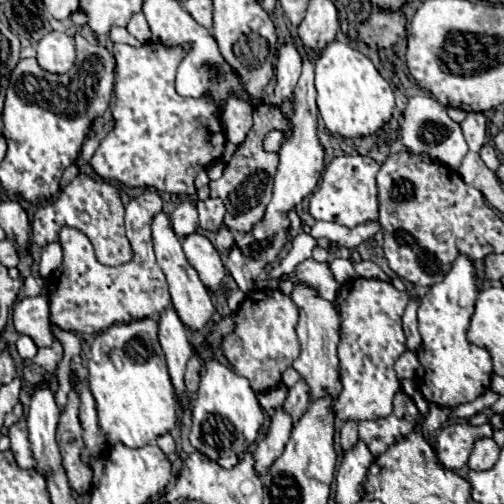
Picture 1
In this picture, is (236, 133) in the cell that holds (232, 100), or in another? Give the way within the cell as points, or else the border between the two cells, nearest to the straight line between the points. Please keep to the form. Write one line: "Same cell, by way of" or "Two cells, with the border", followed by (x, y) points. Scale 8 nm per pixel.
Same cell, by way of (232, 117)

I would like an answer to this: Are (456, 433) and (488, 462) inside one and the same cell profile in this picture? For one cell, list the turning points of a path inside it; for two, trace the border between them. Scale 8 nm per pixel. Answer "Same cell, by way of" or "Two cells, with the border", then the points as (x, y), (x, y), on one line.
Two cells, with the border (466, 468), (469, 456), (473, 451), (475, 442), (483, 438), (492, 438)

